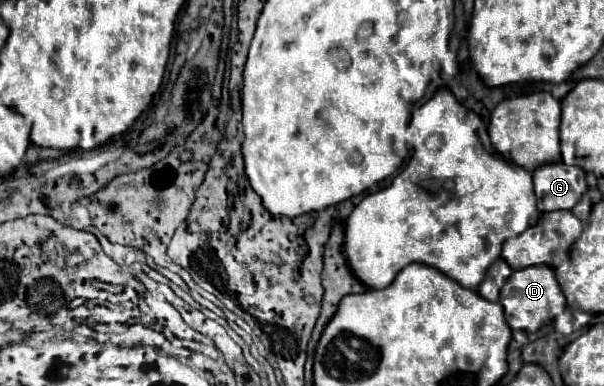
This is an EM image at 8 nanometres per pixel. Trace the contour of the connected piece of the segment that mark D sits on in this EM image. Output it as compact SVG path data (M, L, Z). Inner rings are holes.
M531 266L531 268L517 270L509 276L507 284L501 288L499 304L503 306L505 320L513 330L535 332L565 310L565 296L549 266Z

